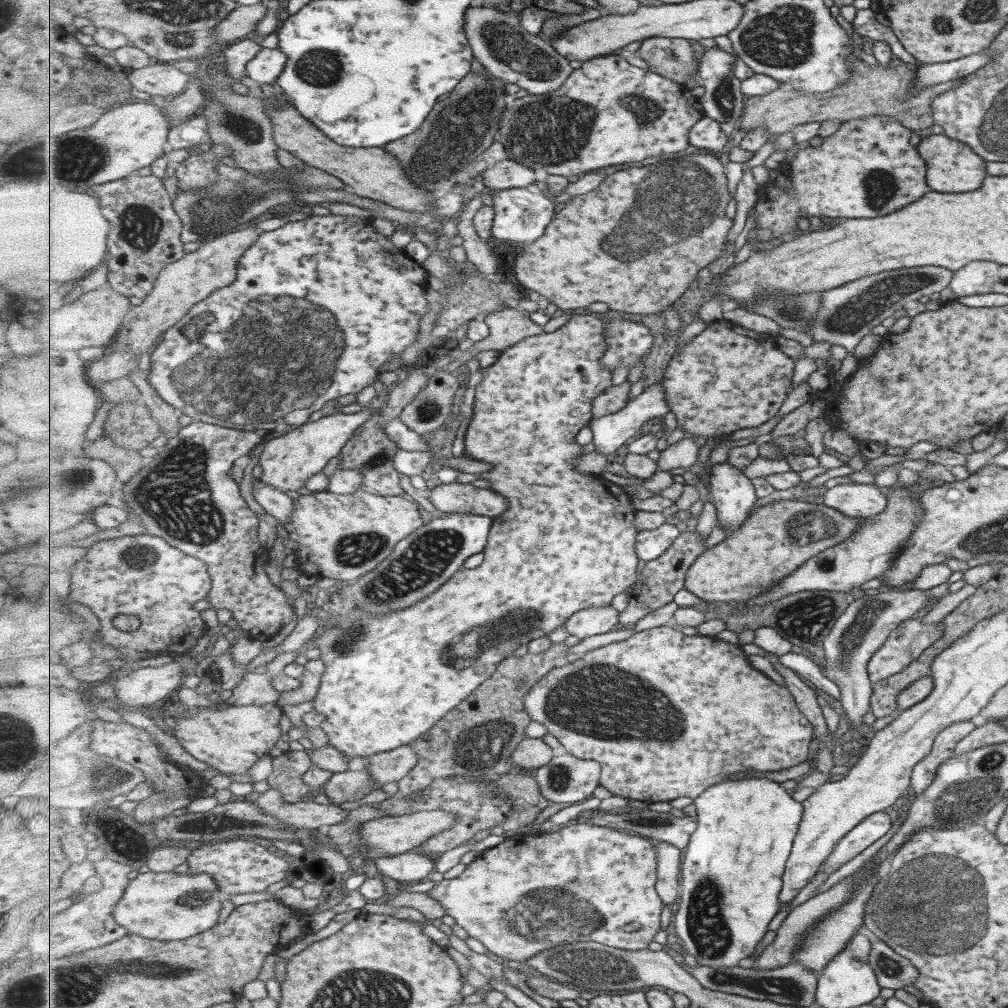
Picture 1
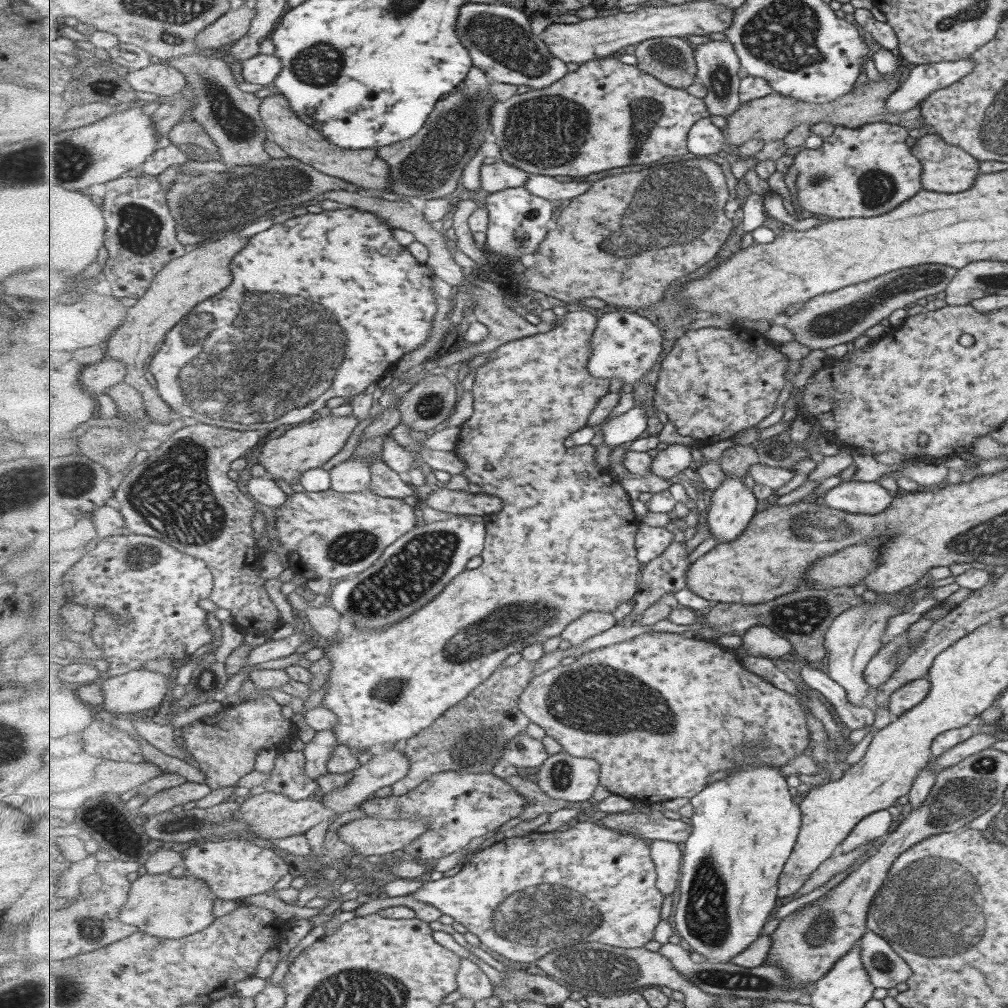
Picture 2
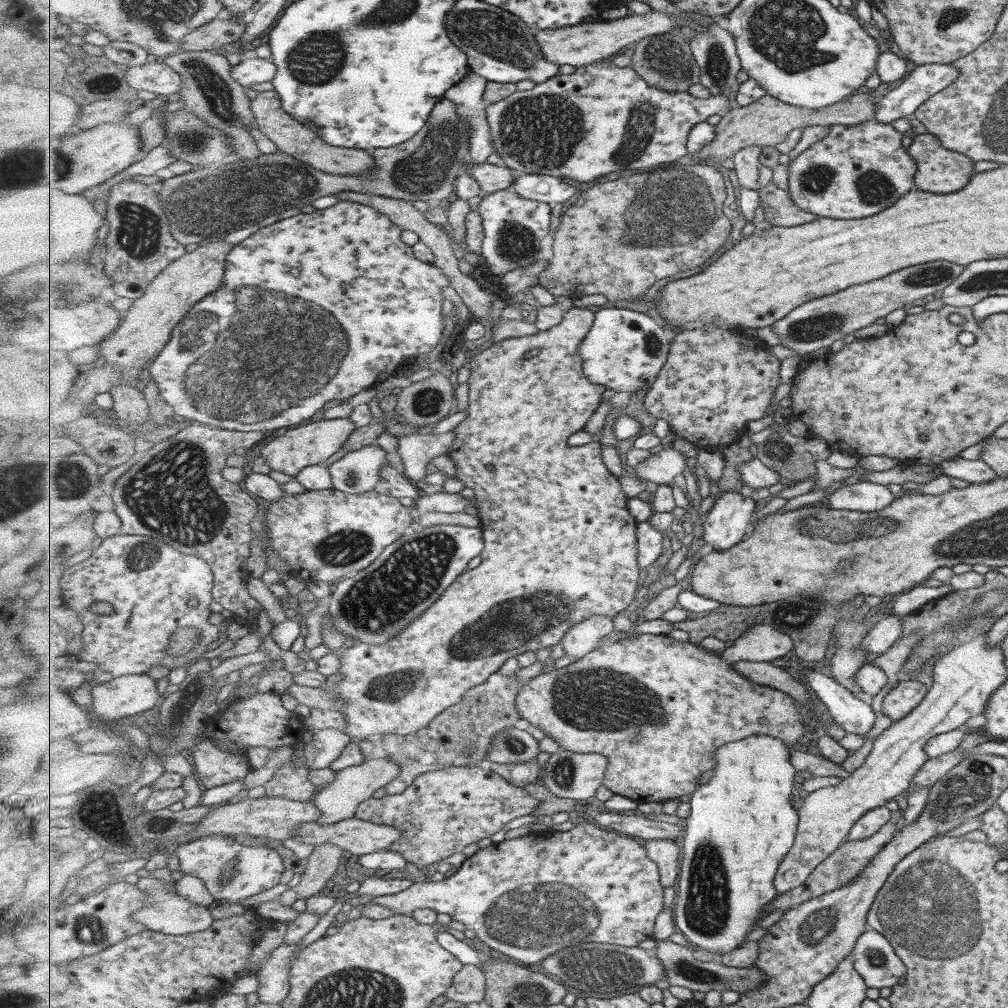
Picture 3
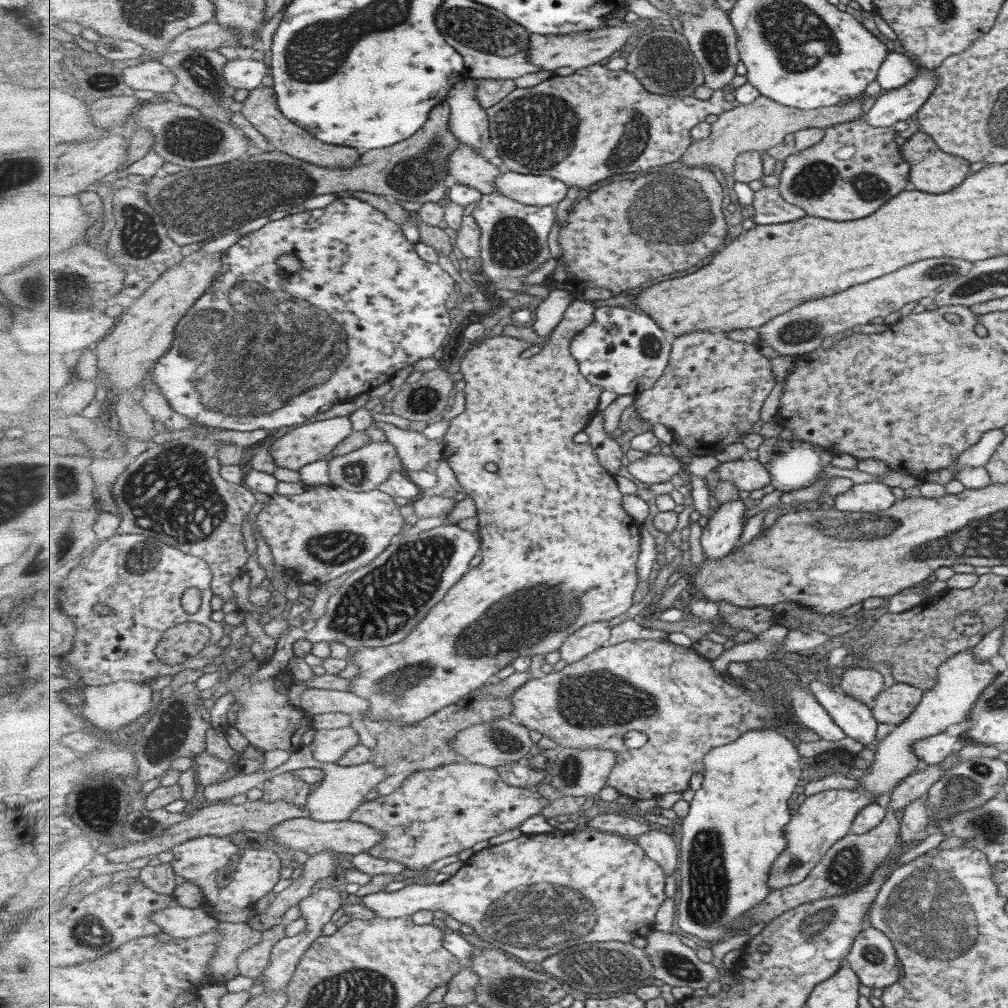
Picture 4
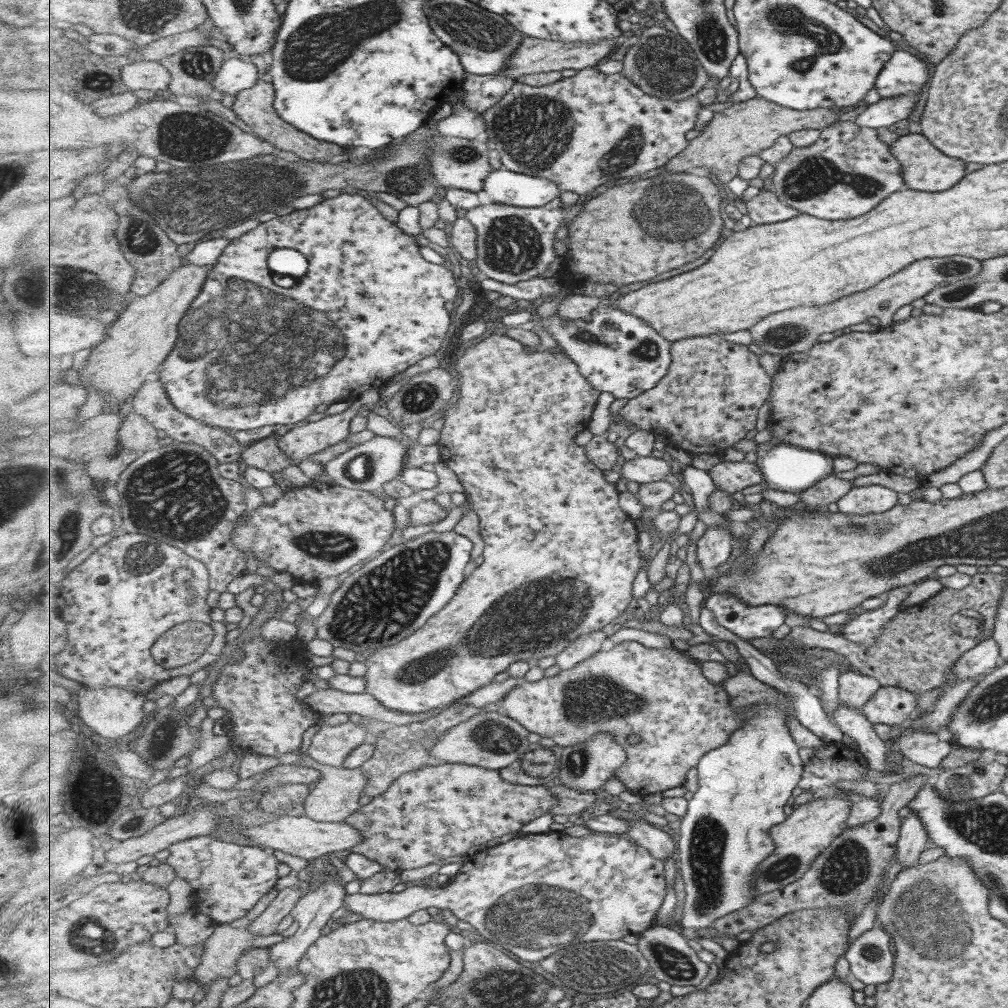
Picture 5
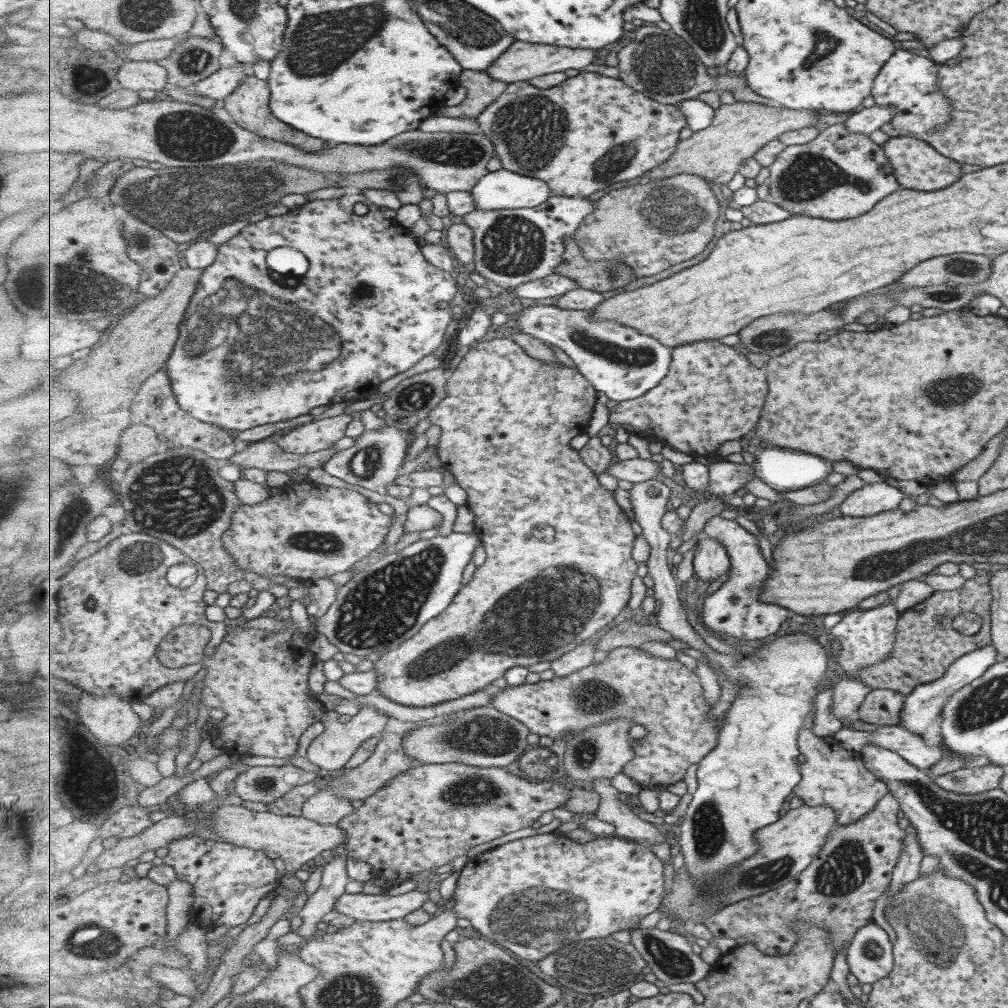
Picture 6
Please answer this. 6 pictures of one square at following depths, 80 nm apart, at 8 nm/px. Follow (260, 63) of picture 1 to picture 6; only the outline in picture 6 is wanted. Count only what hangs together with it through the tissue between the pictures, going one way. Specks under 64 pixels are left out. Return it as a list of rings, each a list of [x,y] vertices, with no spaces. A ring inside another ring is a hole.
[[[237,63],[232,68],[220,69],[192,88],[197,95],[217,101],[235,93],[235,90],[243,86],[251,75],[249,66]]]

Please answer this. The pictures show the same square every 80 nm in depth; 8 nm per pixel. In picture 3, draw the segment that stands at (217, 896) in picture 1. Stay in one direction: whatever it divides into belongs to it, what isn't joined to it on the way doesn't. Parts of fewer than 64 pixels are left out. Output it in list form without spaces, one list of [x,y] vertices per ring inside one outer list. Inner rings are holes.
[[[154,876],[147,878],[135,878],[135,883],[142,891],[148,892],[146,906],[138,912],[134,912],[132,917],[147,925],[149,929],[166,935],[188,935],[195,932],[205,932],[216,921],[207,906],[194,904],[192,901],[179,896],[174,884],[159,880]]]

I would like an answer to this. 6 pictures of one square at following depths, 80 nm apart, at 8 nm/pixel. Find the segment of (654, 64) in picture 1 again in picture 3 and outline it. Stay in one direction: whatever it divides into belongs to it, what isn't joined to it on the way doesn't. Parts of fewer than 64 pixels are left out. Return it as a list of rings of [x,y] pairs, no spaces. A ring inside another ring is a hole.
[[[680,33],[666,36],[668,34],[647,36],[636,42],[629,68],[633,68],[651,87],[667,92],[688,93],[691,87],[701,83],[700,67],[695,61],[690,41]]]

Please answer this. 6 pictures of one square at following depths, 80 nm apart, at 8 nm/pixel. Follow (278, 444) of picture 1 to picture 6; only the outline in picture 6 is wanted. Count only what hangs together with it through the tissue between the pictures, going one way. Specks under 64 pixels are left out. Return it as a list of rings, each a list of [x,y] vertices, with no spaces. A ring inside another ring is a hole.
[[[349,414],[319,419],[289,431],[278,438],[278,443],[290,453],[319,452],[345,438],[351,421],[353,416]]]

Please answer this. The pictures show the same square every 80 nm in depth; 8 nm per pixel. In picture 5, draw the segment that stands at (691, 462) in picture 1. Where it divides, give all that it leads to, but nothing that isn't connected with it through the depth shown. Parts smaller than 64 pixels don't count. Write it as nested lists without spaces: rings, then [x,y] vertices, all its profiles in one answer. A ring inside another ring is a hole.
[[[637,457],[633,460],[626,460],[620,470],[622,478],[637,482],[639,484],[652,483],[663,480],[667,474],[671,474],[671,465],[667,458]]]

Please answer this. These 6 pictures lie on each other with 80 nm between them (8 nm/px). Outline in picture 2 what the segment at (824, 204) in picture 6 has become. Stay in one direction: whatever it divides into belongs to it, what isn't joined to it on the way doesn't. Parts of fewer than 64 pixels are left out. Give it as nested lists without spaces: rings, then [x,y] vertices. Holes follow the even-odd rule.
[[[873,121],[855,129],[835,125],[835,130],[822,140],[818,148],[802,150],[795,158],[799,204],[807,212],[829,219],[867,218],[890,211],[917,192],[925,191],[921,187],[920,162],[911,154],[905,138],[907,131],[901,126],[882,121]]]

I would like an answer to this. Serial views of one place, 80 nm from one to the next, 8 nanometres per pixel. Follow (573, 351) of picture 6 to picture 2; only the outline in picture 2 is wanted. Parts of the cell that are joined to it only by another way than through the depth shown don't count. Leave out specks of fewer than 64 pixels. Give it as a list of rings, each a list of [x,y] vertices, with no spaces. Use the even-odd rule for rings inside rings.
[[[634,310],[607,312],[598,318],[598,330],[591,340],[590,347],[594,354],[590,358],[590,372],[610,382],[619,378],[625,384],[635,384],[659,362],[659,356],[663,354],[663,341],[666,338],[661,334],[659,326],[645,316],[639,316]]]

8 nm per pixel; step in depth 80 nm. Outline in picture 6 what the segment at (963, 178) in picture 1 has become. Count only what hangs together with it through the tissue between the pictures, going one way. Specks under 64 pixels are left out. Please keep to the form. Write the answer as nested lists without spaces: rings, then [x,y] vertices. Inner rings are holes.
[[[912,136],[889,137],[882,145],[883,154],[891,165],[895,181],[902,189],[933,192],[954,184],[961,176],[960,163],[941,156],[930,144]]]

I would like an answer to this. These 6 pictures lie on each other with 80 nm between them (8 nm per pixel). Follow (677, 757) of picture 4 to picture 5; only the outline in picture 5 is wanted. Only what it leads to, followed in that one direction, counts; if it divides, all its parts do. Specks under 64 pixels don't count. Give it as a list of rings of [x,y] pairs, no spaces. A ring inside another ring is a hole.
[[[625,641],[617,644],[608,651],[600,651],[591,658],[579,663],[578,667],[561,671],[556,676],[549,678],[543,677],[537,682],[525,682],[520,684],[513,690],[510,690],[502,698],[501,702],[496,705],[496,708],[502,710],[503,713],[509,715],[511,718],[518,720],[525,728],[530,729],[530,732],[536,732],[541,737],[552,738],[557,745],[563,748],[573,746],[575,743],[585,742],[597,733],[611,733],[615,737],[615,740],[621,746],[624,746],[628,752],[627,762],[621,766],[615,776],[624,783],[627,790],[641,796],[683,786],[685,780],[687,780],[689,770],[691,770],[691,768],[697,768],[700,760],[708,752],[714,751],[715,748],[719,748],[719,746],[723,746],[723,744],[729,740],[731,733],[735,732],[739,727],[742,727],[746,723],[746,718],[749,716],[747,712],[743,711],[743,708],[730,704],[729,693],[724,689],[723,684],[711,683],[711,681],[705,677],[705,673],[703,673],[703,663],[701,661],[691,657],[688,653],[687,655],[681,653],[681,650],[672,649],[672,647],[668,649],[651,649],[637,641]],[[635,730],[637,730],[637,736],[640,738],[639,746],[629,744],[629,736],[635,734]]]

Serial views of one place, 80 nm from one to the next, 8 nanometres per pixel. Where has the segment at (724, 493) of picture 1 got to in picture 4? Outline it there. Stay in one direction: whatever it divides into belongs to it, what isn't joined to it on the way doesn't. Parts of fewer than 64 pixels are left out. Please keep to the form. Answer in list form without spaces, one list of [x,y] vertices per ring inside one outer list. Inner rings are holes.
[[[732,500],[719,505],[713,518],[702,530],[701,545],[707,560],[715,561],[729,557],[745,528],[745,504]]]

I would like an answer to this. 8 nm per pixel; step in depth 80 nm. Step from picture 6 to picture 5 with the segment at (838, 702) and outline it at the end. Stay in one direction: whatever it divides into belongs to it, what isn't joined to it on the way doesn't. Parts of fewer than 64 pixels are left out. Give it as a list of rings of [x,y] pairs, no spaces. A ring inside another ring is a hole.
[[[853,671],[839,674],[838,684],[838,700],[841,704],[858,710],[880,688],[875,679]]]

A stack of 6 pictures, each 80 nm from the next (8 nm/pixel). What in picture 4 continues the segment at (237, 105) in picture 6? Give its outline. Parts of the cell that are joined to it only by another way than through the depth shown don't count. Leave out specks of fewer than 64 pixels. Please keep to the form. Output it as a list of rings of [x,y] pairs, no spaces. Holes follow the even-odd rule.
[[[260,87],[249,91],[248,97],[241,103],[241,112],[245,119],[273,145],[273,149],[322,167],[344,169],[353,168],[361,162],[362,150],[350,146],[327,144],[311,135],[306,129],[283,115],[278,107],[278,94],[274,88]]]

